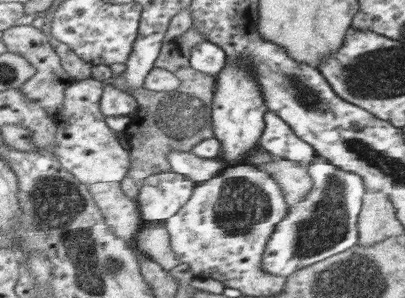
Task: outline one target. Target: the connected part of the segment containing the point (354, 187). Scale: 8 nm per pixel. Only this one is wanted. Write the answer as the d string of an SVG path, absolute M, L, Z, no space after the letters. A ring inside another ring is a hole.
M314 155L306 169L312 177L310 193L304 201L290 207L290 213L276 225L274 233L266 243L262 267L272 275L288 277L302 267L308 267L354 247L358 241L356 221L362 207L362 197L366 193L364 181L354 173L342 171L326 163L318 155Z

